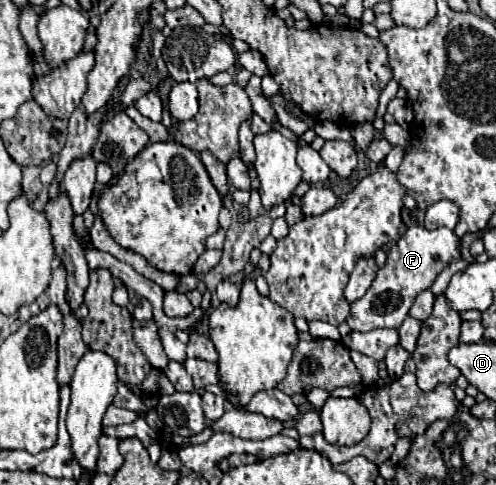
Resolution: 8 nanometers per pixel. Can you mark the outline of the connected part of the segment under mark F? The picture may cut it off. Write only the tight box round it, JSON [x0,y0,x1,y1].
[346,225,458,331]

